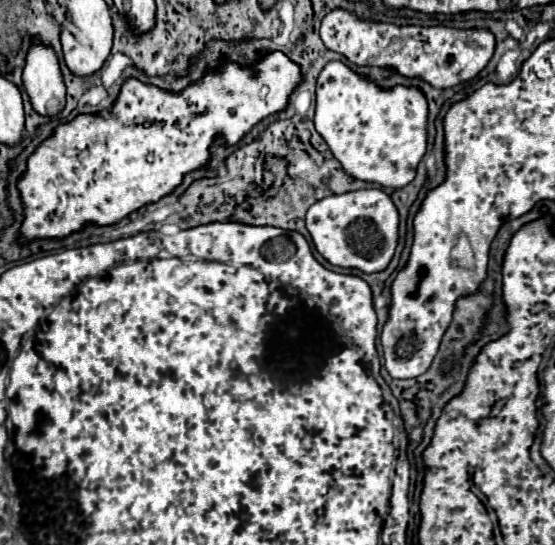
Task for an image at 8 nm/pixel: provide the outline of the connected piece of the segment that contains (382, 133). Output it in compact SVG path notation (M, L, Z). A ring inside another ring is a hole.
M328 62L316 80L314 124L316 124L318 134L330 146L334 158L342 164L342 170L356 180L374 182L386 188L404 188L414 180L418 162L426 154L428 104L426 104L424 94L418 88L406 88L406 86L382 90L370 80L354 74L342 62Z

